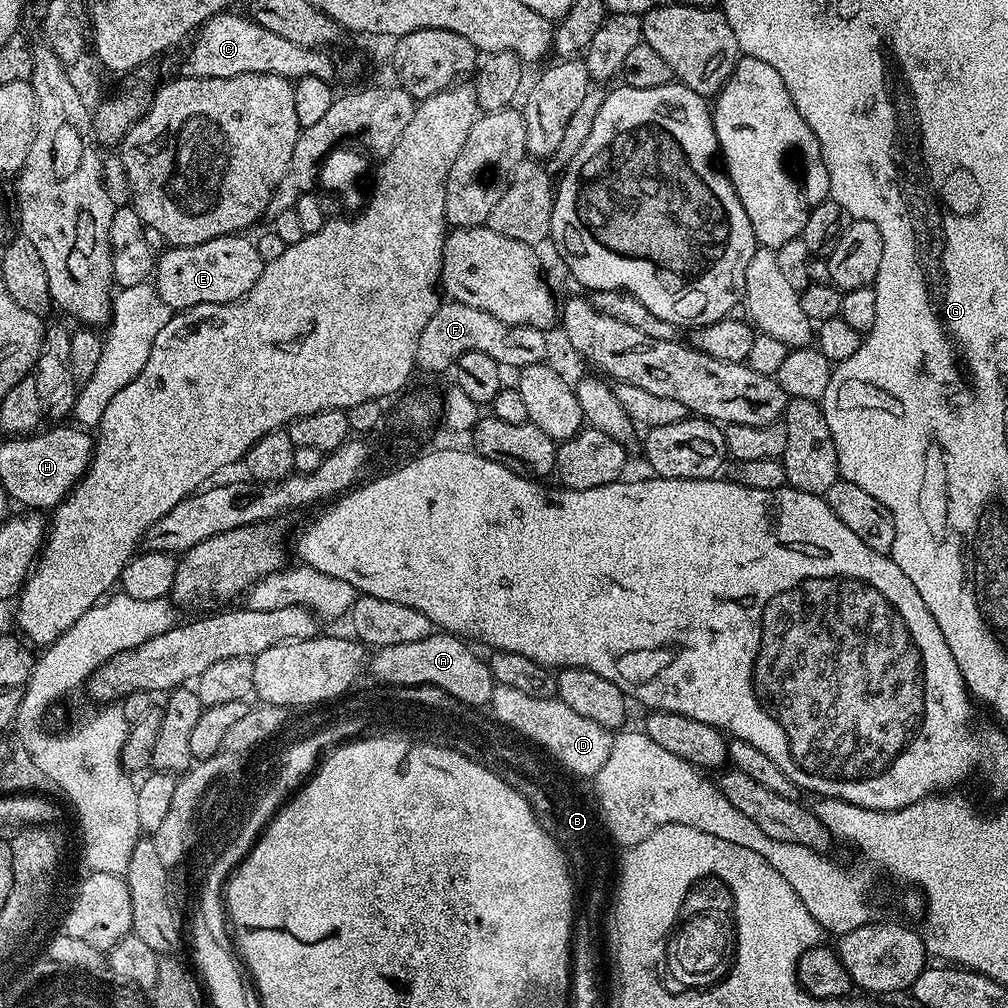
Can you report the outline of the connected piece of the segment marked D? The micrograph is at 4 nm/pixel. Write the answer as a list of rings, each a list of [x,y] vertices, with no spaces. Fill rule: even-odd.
[[[496,684],[493,687],[496,712],[501,720],[516,728],[524,729],[530,736],[548,744],[552,751],[560,756],[566,764],[572,765],[580,772],[593,773],[602,770],[601,762],[606,762],[604,756],[610,758],[610,746],[614,736],[609,729],[598,726],[598,722],[590,722],[582,714],[574,714],[570,706],[563,704],[559,698],[530,698],[530,694],[522,694],[522,690],[514,690],[514,686]]]

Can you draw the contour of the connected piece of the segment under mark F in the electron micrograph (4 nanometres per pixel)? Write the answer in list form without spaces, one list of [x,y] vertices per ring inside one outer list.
[[[457,300],[442,302],[434,310],[430,322],[418,334],[418,350],[416,351],[416,367],[424,372],[444,372],[451,369],[462,358],[462,354],[470,354],[470,350],[478,350],[478,354],[486,354],[494,358],[505,369],[519,370],[539,364],[548,352],[548,340],[545,329],[534,326],[514,326],[502,322],[502,318],[494,318],[486,310],[478,310],[478,306],[466,306]]]

